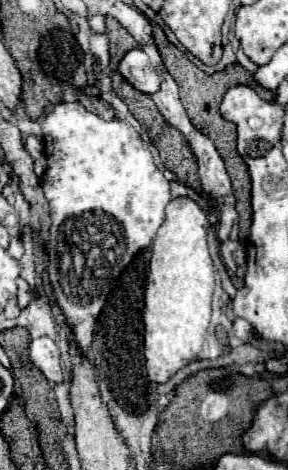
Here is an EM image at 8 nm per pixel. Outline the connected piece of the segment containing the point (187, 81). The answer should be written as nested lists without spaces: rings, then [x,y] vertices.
[[[155,25],[153,29],[153,37],[155,37],[155,43],[159,47],[159,53],[161,53],[161,59],[163,59],[163,65],[165,69],[169,71],[169,75],[173,75],[173,79],[177,79],[177,85],[179,85],[179,91],[181,91],[181,103],[183,107],[187,109],[187,115],[191,119],[191,123],[209,139],[213,139],[221,159],[225,161],[225,167],[229,171],[229,177],[231,177],[231,183],[233,183],[233,193],[235,193],[235,199],[237,199],[237,213],[239,213],[239,241],[241,243],[247,243],[247,237],[249,237],[249,227],[251,227],[251,181],[249,181],[249,175],[247,175],[247,165],[245,161],[241,159],[241,155],[237,153],[237,147],[235,147],[235,125],[225,121],[219,113],[219,105],[221,105],[221,99],[223,99],[223,93],[233,87],[233,81],[227,81],[225,79],[225,71],[223,71],[223,81],[219,81],[219,73],[215,75],[207,75],[205,71],[197,69],[187,57],[185,53],[181,53],[173,43],[167,41],[165,33]]]

